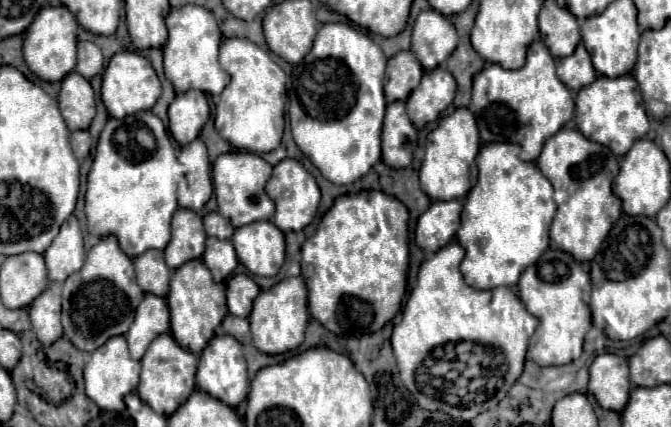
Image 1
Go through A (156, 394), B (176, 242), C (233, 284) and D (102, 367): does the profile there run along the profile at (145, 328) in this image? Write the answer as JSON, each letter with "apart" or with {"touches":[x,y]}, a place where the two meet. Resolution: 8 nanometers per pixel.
{"A":{"touches":[152,341]},"B":"apart","C":"apart","D":{"touches":[128,349]}}

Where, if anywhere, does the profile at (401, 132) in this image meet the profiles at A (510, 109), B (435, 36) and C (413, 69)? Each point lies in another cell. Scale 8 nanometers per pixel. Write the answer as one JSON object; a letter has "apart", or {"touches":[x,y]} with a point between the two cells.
{"A":"apart","B":"apart","C":{"touches":[397,100]}}

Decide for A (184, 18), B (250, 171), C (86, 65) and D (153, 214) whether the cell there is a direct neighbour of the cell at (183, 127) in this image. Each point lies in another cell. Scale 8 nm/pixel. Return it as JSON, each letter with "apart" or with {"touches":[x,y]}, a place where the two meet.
{"A":{"touches":[195,89]},"B":"apart","C":"apart","D":{"touches":[171,137]}}

